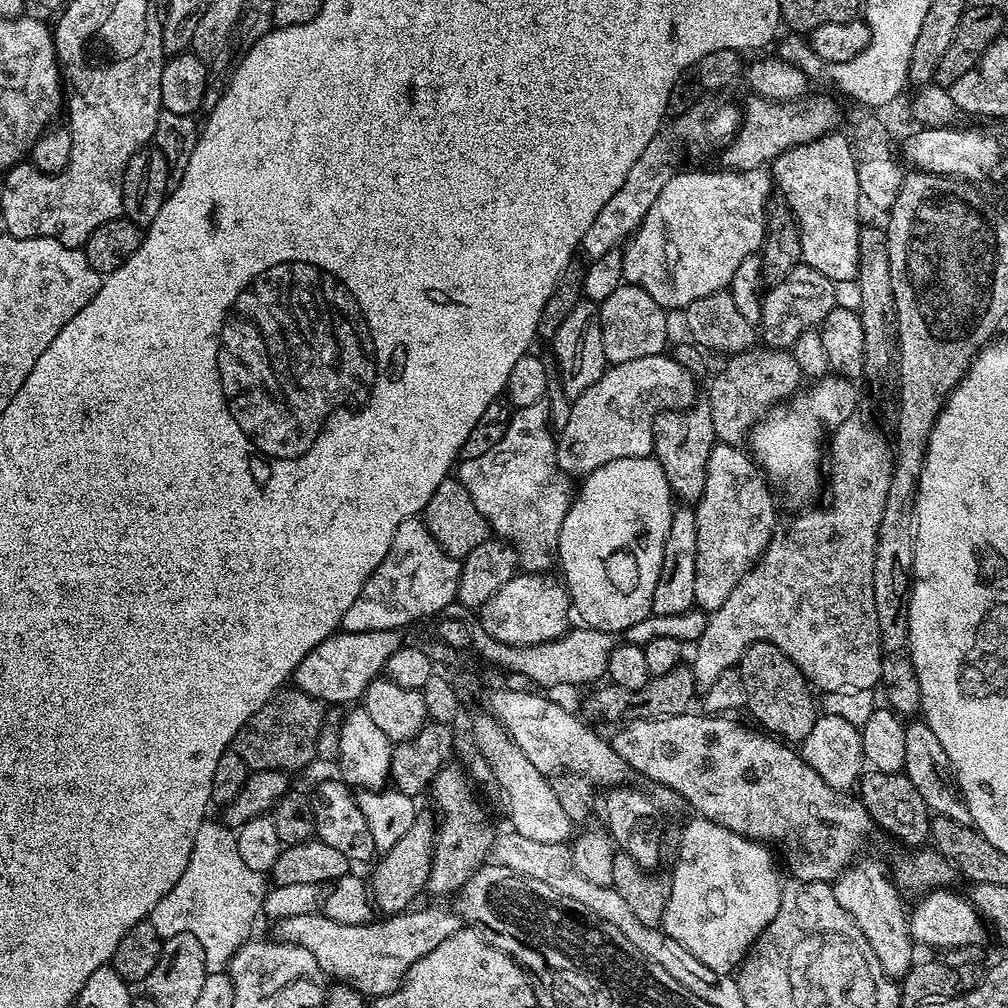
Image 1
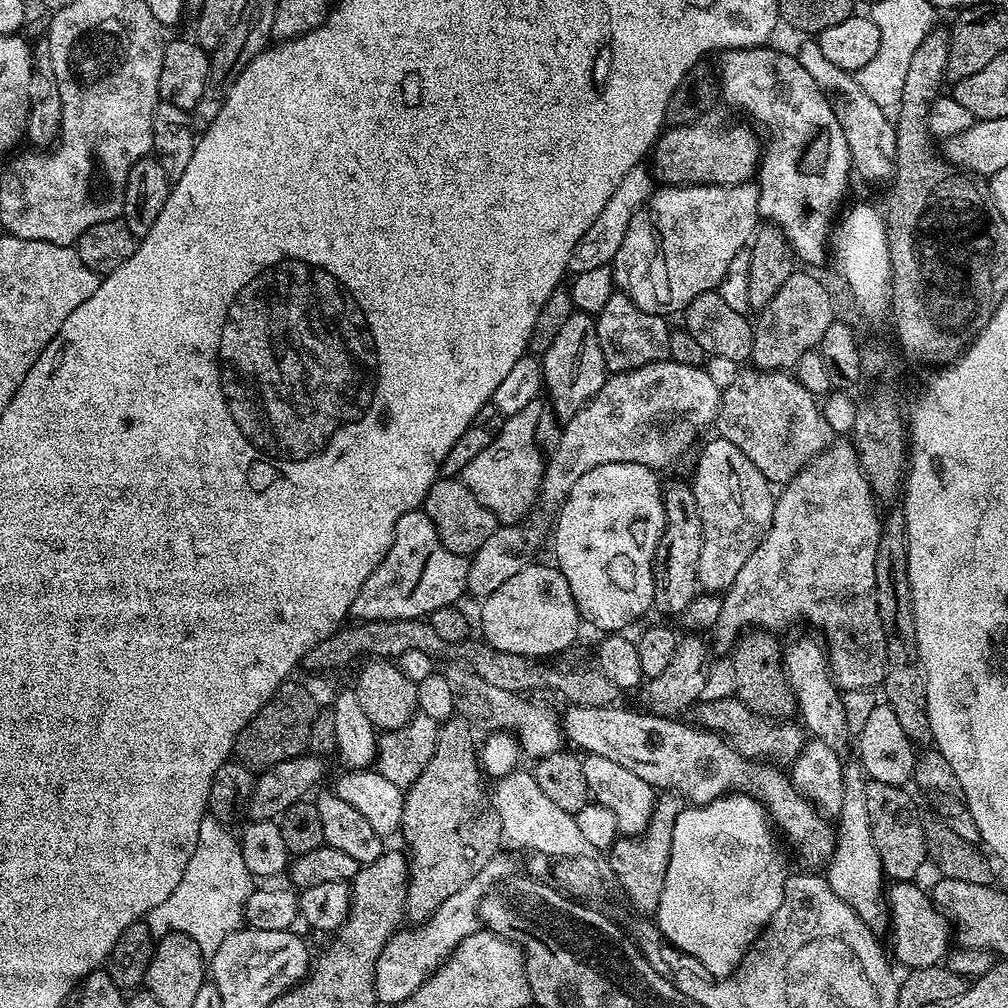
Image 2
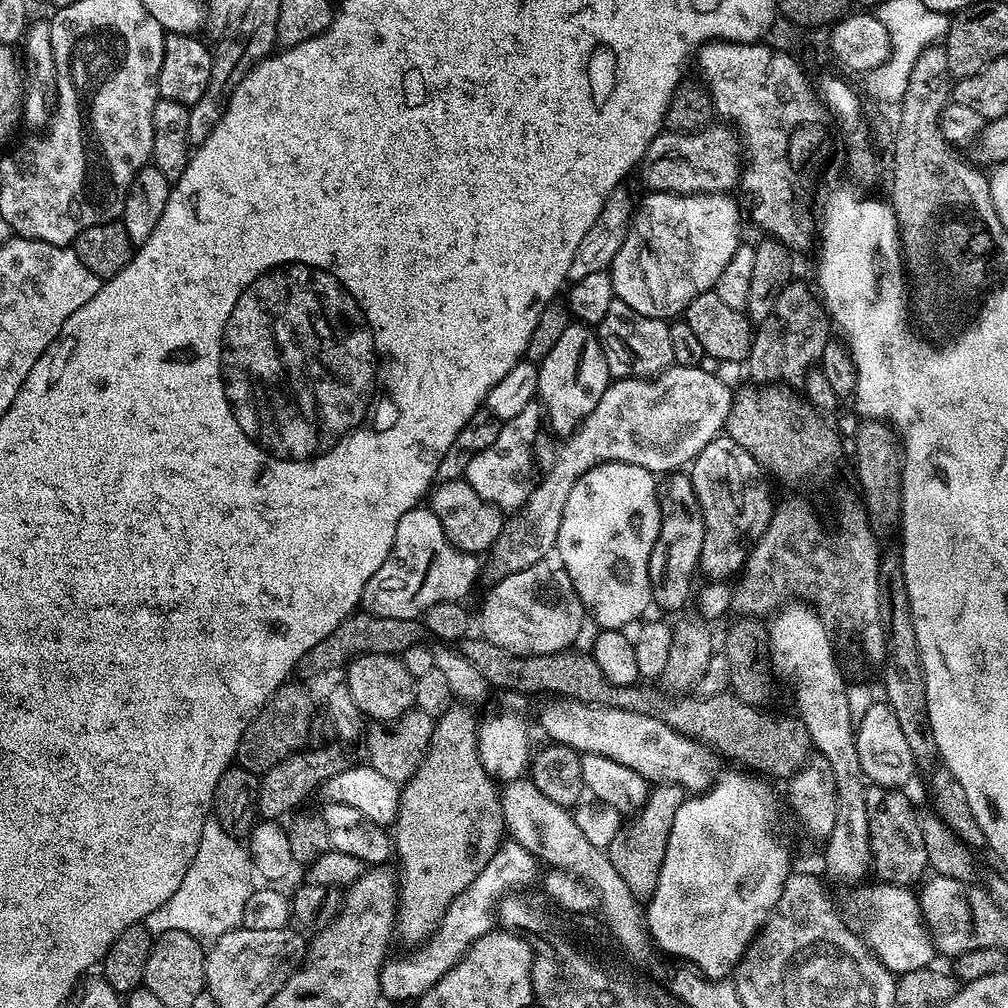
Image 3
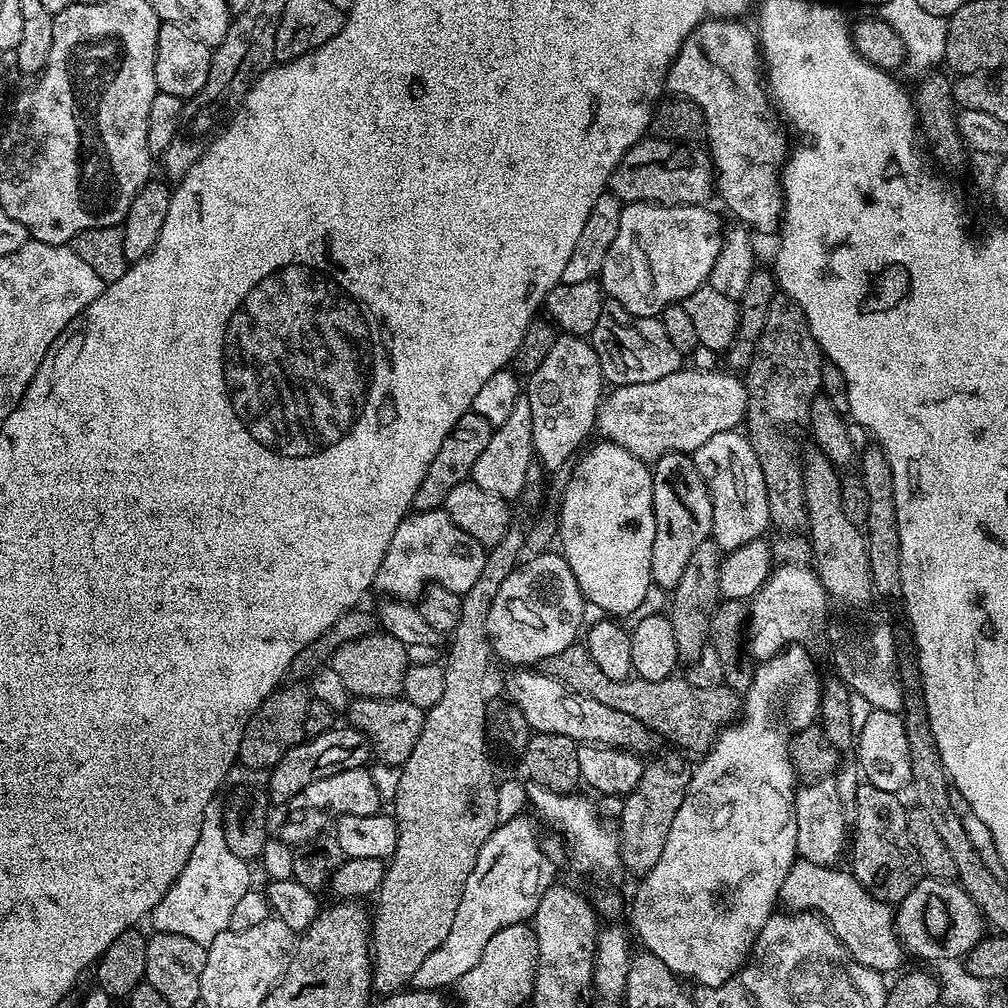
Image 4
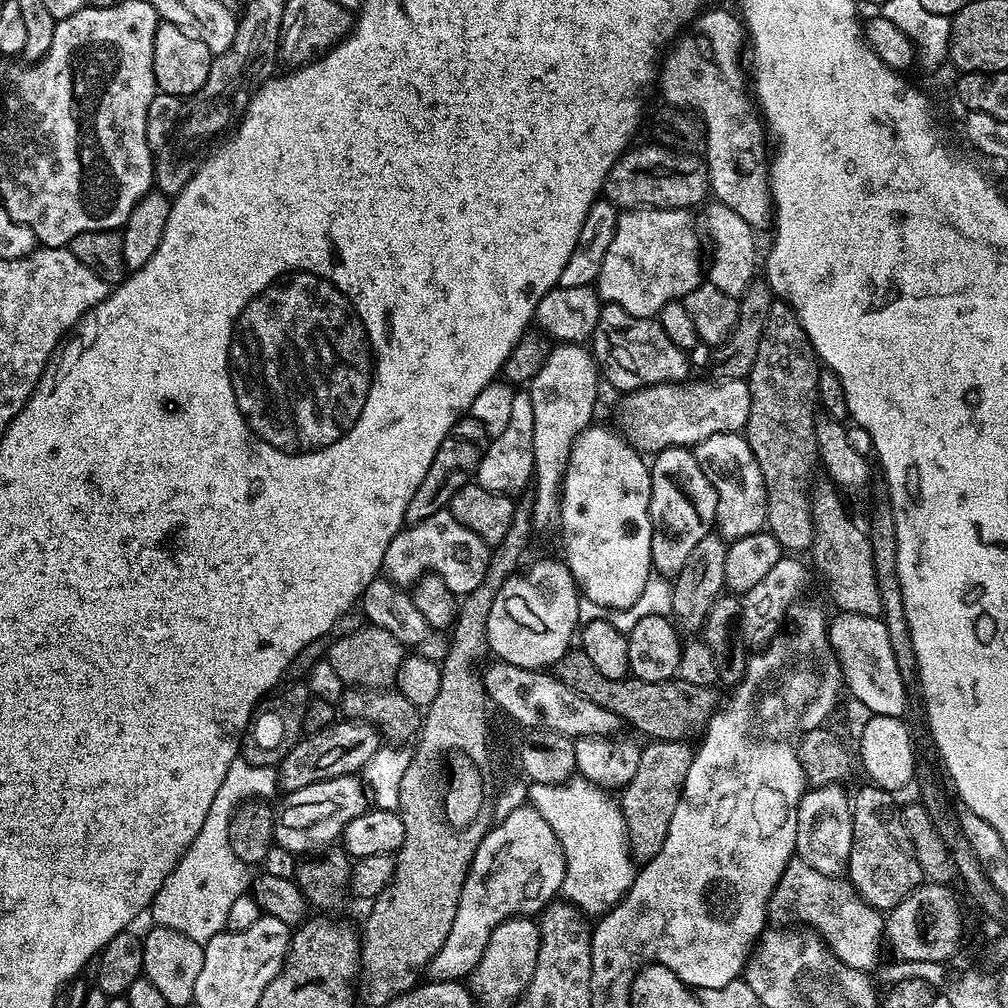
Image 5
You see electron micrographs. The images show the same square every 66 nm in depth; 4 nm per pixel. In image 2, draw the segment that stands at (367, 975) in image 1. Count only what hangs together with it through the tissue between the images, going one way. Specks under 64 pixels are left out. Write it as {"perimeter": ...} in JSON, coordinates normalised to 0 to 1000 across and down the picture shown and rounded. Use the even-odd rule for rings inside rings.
{"perimeter":[[[493,847],[454,883],[454,887],[446,887],[442,895],[426,913],[414,916],[412,919],[402,920],[394,923],[383,935],[379,946],[373,955],[373,990],[378,997],[389,996],[395,998],[407,986],[414,982],[429,969],[430,964],[448,947],[448,943],[454,939],[462,931],[466,931],[471,925],[477,924],[476,896],[480,888],[487,881],[492,880],[497,873],[503,873],[513,864],[512,857],[501,847]]]}

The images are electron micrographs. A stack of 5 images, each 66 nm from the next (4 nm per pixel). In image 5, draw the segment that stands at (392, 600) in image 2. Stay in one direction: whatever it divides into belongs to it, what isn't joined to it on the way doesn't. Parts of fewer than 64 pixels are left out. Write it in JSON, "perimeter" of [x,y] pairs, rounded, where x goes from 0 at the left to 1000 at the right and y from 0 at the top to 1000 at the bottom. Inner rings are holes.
{"perimeter":[[[441,506],[435,510],[427,510],[427,514],[423,514],[419,518],[405,520],[398,524],[397,529],[387,538],[387,542],[383,542],[380,566],[385,568],[388,574],[397,581],[412,579],[413,574],[420,571],[422,567],[434,567],[442,577],[442,581],[446,581],[446,585],[451,587],[453,592],[459,593],[470,585],[474,585],[474,581],[478,581],[487,554],[486,541],[470,526],[466,526],[458,518],[451,516],[447,507]]]}

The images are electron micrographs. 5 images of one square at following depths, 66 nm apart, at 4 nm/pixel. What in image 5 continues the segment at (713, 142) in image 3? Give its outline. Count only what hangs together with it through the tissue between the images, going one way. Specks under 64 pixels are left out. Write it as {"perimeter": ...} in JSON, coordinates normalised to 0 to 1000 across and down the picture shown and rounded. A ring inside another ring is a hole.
{"perimeter":[[[644,141],[640,147],[624,146],[611,158],[609,165],[605,165],[605,173],[601,173],[597,194],[613,208],[637,205],[687,208],[689,202],[699,199],[703,190],[702,168],[694,155],[667,151]]]}

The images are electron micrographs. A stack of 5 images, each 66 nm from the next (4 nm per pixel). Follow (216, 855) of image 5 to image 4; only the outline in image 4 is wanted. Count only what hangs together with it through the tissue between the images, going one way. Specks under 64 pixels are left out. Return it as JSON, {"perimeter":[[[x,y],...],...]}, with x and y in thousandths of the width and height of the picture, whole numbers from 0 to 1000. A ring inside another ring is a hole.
{"perimeter":[[[217,793],[210,794],[202,809],[200,827],[188,843],[188,851],[177,867],[177,871],[165,883],[165,887],[149,910],[155,925],[181,927],[203,938],[210,937],[216,927],[227,924],[228,906],[232,899],[251,880],[247,854],[236,851],[224,835],[219,810],[220,798]]]}

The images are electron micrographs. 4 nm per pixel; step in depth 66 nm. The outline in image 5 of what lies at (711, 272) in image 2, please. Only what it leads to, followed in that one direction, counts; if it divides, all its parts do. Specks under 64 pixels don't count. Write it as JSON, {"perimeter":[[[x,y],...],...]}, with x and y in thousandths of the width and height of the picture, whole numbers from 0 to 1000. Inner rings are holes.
{"perimeter":[[[624,206],[611,216],[609,234],[605,236],[605,248],[597,256],[597,268],[589,283],[599,302],[612,302],[621,312],[650,314],[663,298],[673,298],[685,292],[696,281],[694,240],[687,228],[687,218],[677,206]]]}

